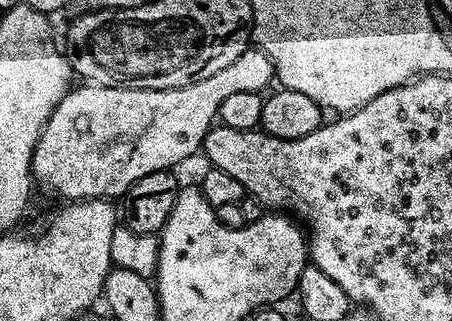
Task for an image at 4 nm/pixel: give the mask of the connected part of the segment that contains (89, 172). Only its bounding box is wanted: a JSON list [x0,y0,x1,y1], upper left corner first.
[33,47,274,202]

